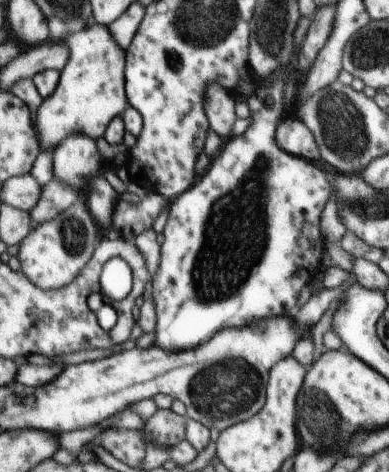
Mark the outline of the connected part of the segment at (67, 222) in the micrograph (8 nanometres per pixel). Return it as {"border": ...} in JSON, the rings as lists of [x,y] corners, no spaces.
{"border":[[[81,202],[81,206],[73,204],[53,220],[36,225],[20,242],[17,257],[22,273],[33,285],[42,291],[57,291],[81,276],[82,269],[93,260],[98,244],[95,220]]]}

